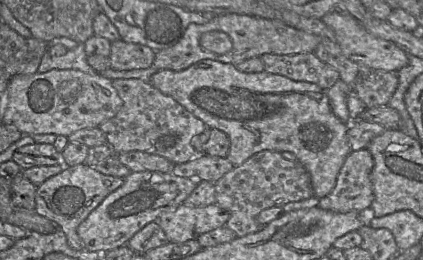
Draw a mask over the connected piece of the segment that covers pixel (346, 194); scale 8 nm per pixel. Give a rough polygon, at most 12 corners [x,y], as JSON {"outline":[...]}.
{"outline":[[368,149],[351,151],[318,207],[368,214],[374,199]]}

